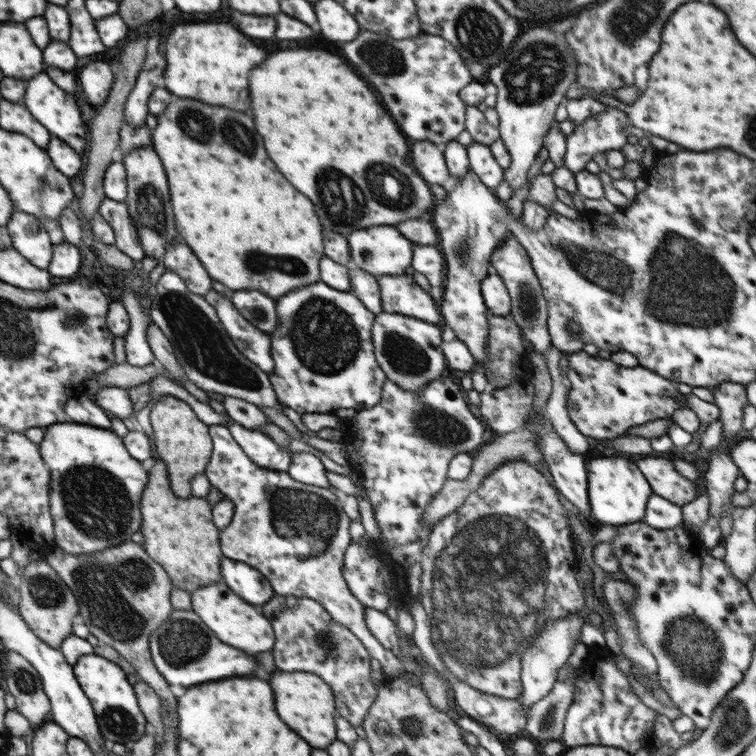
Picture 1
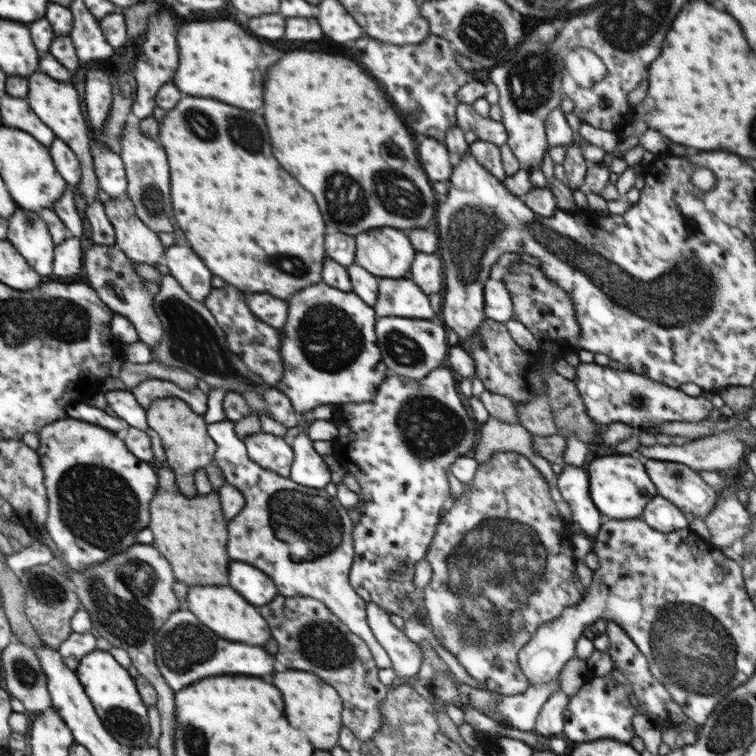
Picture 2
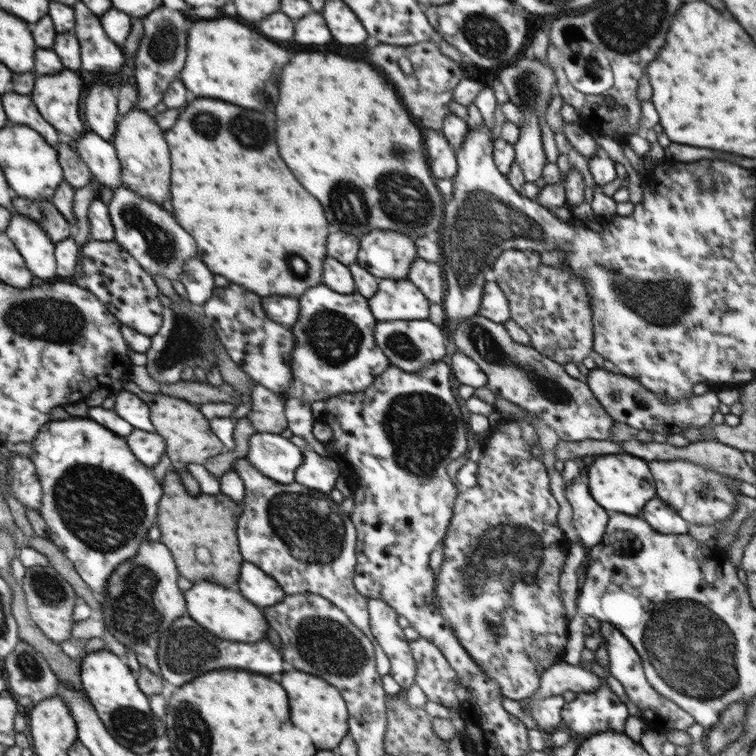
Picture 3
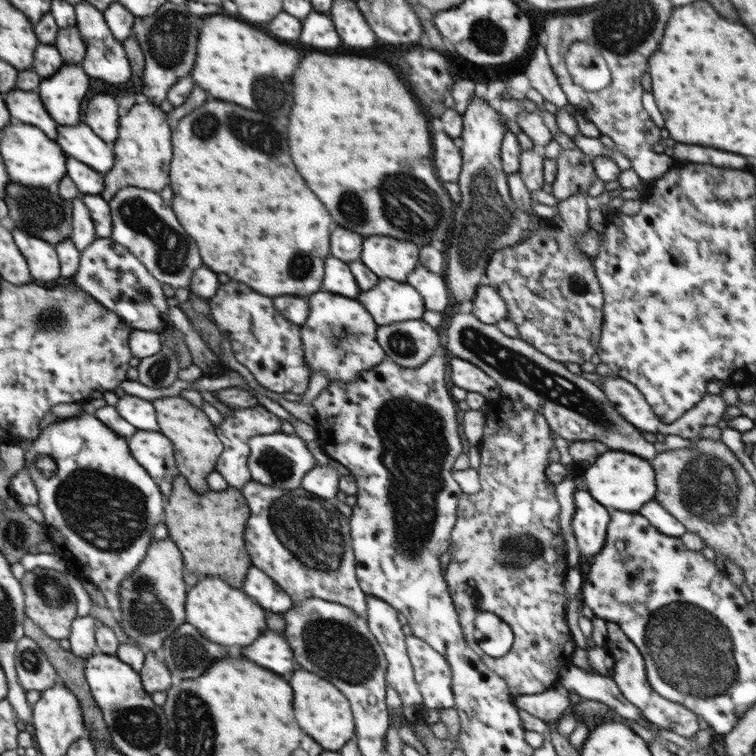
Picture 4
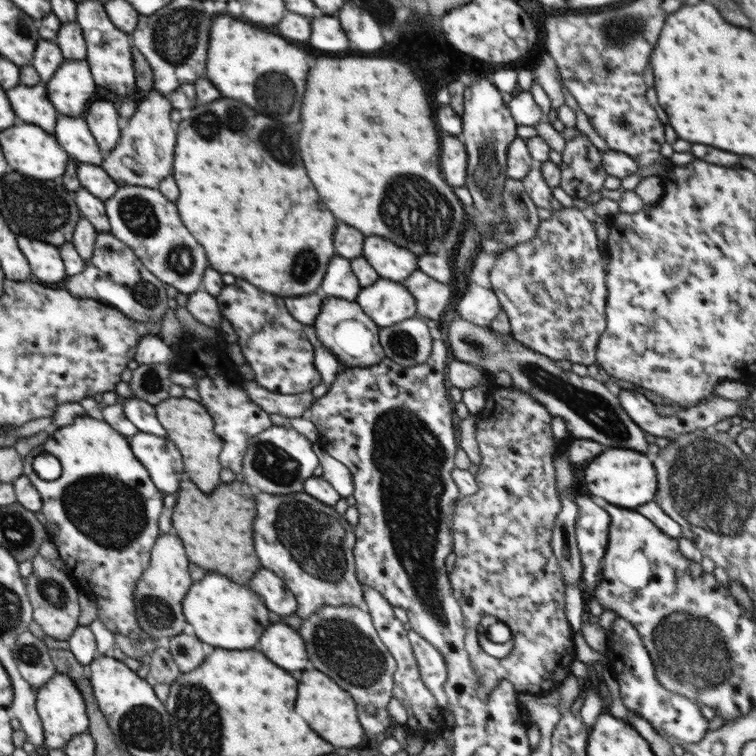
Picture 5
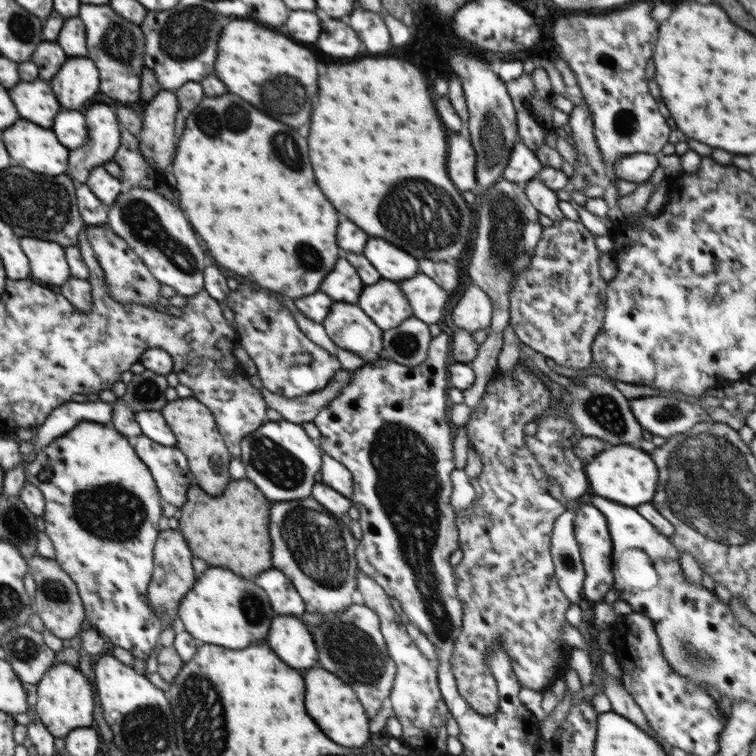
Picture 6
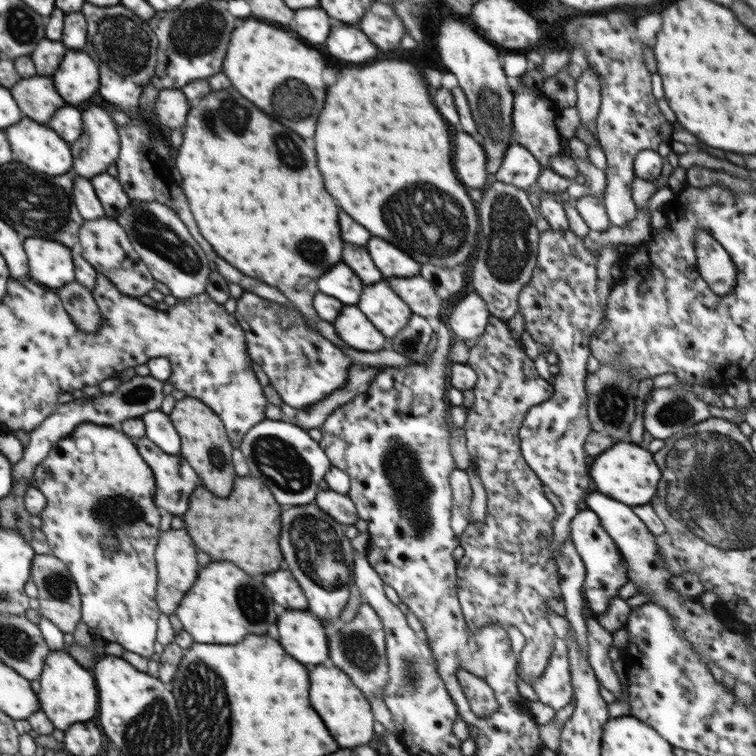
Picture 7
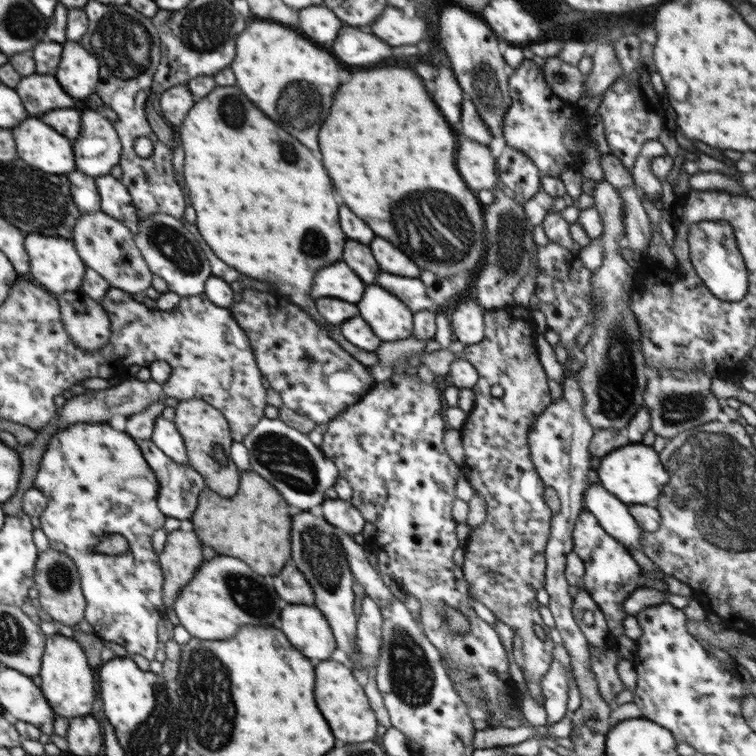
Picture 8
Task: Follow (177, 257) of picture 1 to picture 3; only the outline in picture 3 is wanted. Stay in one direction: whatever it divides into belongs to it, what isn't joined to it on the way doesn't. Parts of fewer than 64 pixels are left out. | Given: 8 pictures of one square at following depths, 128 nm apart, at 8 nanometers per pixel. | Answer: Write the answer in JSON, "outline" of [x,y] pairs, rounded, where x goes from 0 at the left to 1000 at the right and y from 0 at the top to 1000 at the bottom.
{"outline":[[[249,344],[242,352],[238,372],[243,376],[251,401],[270,402],[283,386],[283,362],[265,347]]]}

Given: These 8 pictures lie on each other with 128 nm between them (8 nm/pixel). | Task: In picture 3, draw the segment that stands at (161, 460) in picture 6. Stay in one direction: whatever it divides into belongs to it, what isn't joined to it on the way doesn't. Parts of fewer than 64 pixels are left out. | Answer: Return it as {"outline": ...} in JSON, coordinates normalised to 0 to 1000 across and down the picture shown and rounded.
{"outline":[[[179,566],[165,581],[175,601],[196,618],[206,616],[220,599],[220,583],[206,571]]]}

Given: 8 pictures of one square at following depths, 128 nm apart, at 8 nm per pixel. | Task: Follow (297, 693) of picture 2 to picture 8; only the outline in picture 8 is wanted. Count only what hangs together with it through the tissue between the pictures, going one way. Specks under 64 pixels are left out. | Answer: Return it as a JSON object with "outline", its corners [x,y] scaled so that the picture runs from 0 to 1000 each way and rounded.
{"outline":[[[431,872],[418,881],[418,929],[423,942],[431,947],[442,976],[455,981],[487,981],[497,974],[497,946],[480,913],[480,902],[468,892],[467,886],[440,872]]]}

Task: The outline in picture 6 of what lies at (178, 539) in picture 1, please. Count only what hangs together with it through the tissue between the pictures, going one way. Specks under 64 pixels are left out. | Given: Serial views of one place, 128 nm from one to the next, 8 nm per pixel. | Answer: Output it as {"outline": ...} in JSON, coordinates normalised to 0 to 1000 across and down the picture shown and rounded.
{"outline":[[[306,634],[288,659],[278,656],[255,639],[250,643],[247,656],[249,661],[238,675],[238,701],[251,720],[251,730],[257,730],[254,735],[272,741],[278,749],[304,751],[310,759],[317,759],[328,767],[357,751],[357,664],[331,634]]]}

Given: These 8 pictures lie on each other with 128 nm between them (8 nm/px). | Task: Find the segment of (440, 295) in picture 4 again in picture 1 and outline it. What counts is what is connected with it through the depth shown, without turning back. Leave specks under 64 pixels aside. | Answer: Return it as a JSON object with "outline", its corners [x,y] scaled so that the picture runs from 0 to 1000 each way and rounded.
{"outline":[[[546,324],[545,361],[562,365],[570,378],[587,380],[589,344],[578,324]]]}

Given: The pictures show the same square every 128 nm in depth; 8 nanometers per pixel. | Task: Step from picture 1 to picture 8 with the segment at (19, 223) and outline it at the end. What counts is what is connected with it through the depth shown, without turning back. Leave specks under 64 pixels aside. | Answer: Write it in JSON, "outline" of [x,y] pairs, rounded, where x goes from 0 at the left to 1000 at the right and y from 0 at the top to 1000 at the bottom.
{"outline":[[[37,310],[37,336],[42,336],[42,368],[65,386],[82,389],[91,384],[101,386],[108,382],[115,351],[103,335],[97,317],[79,312]]]}

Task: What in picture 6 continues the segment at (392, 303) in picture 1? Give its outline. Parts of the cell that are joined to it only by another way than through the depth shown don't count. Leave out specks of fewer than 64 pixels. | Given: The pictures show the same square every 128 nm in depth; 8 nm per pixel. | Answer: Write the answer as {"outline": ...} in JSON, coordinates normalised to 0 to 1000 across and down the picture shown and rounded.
{"outline":[[[503,370],[492,378],[484,378],[474,394],[474,405],[507,438],[524,434],[533,423],[545,419],[545,409],[524,373]]]}

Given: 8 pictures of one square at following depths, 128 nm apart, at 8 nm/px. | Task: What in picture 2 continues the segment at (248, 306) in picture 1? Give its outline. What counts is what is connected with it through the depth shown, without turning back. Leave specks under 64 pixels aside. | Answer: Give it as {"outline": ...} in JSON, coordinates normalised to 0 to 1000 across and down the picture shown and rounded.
{"outline":[[[336,389],[325,392],[331,410],[347,425],[354,427],[361,435],[372,437],[381,421],[381,399],[362,394],[357,389]]]}

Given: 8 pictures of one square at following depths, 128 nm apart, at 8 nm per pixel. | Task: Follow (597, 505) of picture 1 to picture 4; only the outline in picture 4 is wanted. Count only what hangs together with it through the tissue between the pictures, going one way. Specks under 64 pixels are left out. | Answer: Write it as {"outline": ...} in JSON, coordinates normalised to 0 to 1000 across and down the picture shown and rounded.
{"outline":[[[799,598],[788,614],[783,614],[772,624],[772,638],[778,643],[778,651],[802,672],[815,672],[825,677],[844,677],[847,669],[860,664],[868,653],[868,635],[862,616],[849,608],[847,603],[831,601],[831,598]]]}

